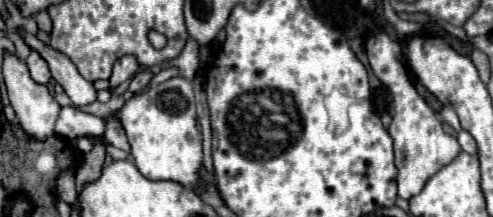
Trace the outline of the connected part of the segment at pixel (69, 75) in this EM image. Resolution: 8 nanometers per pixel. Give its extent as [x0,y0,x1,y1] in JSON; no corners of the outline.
[24,35,96,107]

